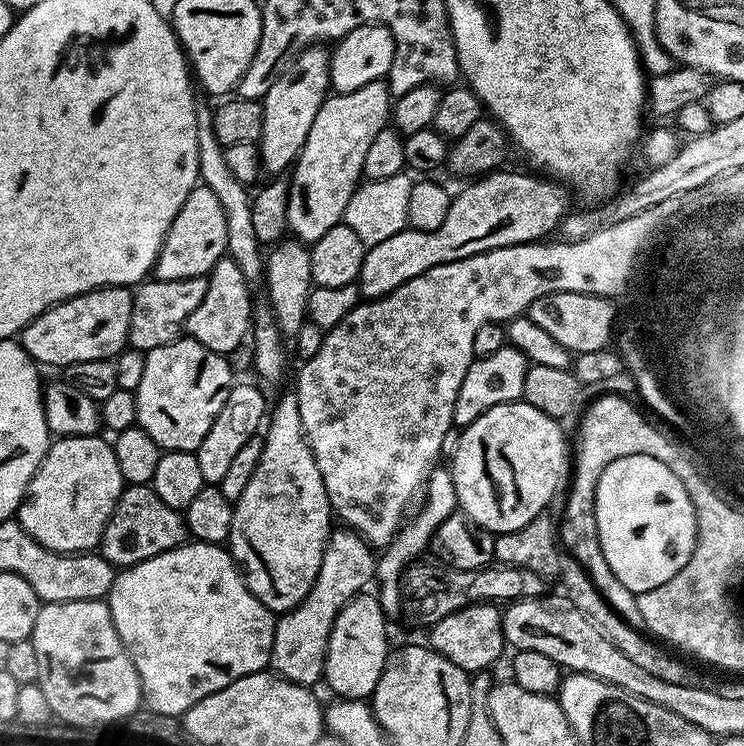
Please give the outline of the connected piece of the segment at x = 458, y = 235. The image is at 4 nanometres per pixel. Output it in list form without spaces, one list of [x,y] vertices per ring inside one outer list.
[[[497,170],[489,172],[477,179],[469,188],[458,191],[452,197],[450,214],[446,214],[446,222],[438,226],[438,230],[423,232],[417,228],[405,227],[393,237],[369,247],[364,254],[359,285],[361,297],[376,300],[387,292],[393,292],[398,286],[410,282],[418,274],[430,270],[434,266],[442,266],[446,262],[458,262],[462,258],[470,258],[474,254],[482,254],[490,250],[498,250],[515,244],[534,244],[551,237],[560,227],[560,221],[568,215],[570,192],[565,185],[540,174],[528,172],[508,172]]]

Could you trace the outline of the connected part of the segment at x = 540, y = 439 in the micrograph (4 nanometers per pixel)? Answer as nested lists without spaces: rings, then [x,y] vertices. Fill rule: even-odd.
[[[513,402],[495,404],[465,426],[456,440],[450,463],[459,511],[493,534],[518,530],[545,511],[564,475],[566,480],[570,472],[570,452],[564,449],[564,432],[556,424],[559,423],[542,410],[534,410],[534,406],[523,402]]]

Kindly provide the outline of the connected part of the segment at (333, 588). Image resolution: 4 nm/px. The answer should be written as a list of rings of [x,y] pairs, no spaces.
[[[340,526],[333,531],[328,537],[328,545],[322,554],[322,566],[310,594],[306,594],[298,606],[283,613],[276,621],[271,671],[285,680],[305,686],[316,686],[316,683],[319,685],[323,681],[334,618],[338,618],[346,602],[365,591],[369,587],[368,583],[373,583],[378,560],[372,555],[372,545],[367,544],[351,528]]]

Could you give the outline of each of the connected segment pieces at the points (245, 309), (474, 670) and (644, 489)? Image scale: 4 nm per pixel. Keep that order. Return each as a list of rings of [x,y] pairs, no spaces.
[[[225,258],[218,261],[207,277],[206,298],[202,298],[198,310],[190,314],[186,332],[202,346],[227,354],[249,335],[254,324],[254,300],[248,297],[250,285],[246,278],[242,278],[242,270],[236,260]]]
[[[492,602],[471,604],[462,610],[454,610],[454,614],[446,614],[446,618],[431,625],[427,632],[427,647],[433,648],[435,652],[442,654],[442,658],[454,662],[454,666],[469,674],[487,673],[488,667],[498,663],[500,655],[506,649],[504,613]]]
[[[630,454],[610,462],[596,483],[598,538],[614,578],[631,592],[662,586],[690,562],[696,544],[696,511],[686,486],[658,458]]]

